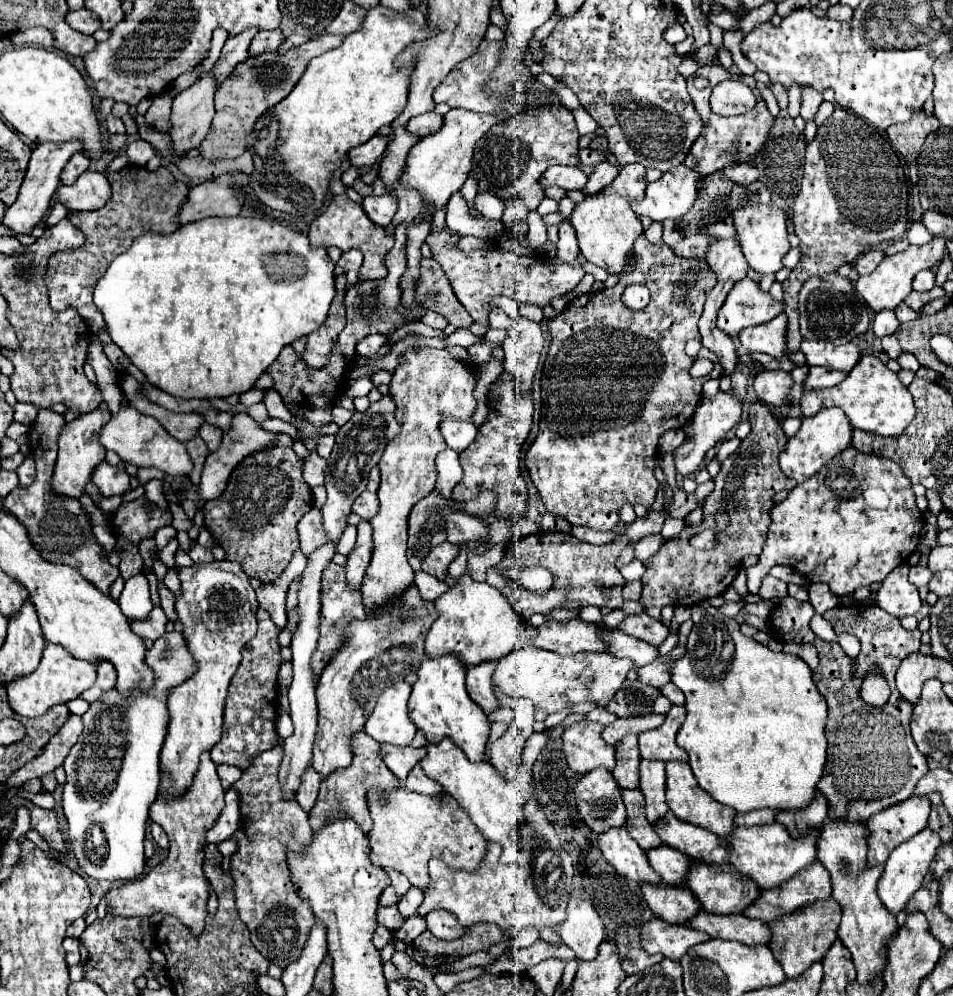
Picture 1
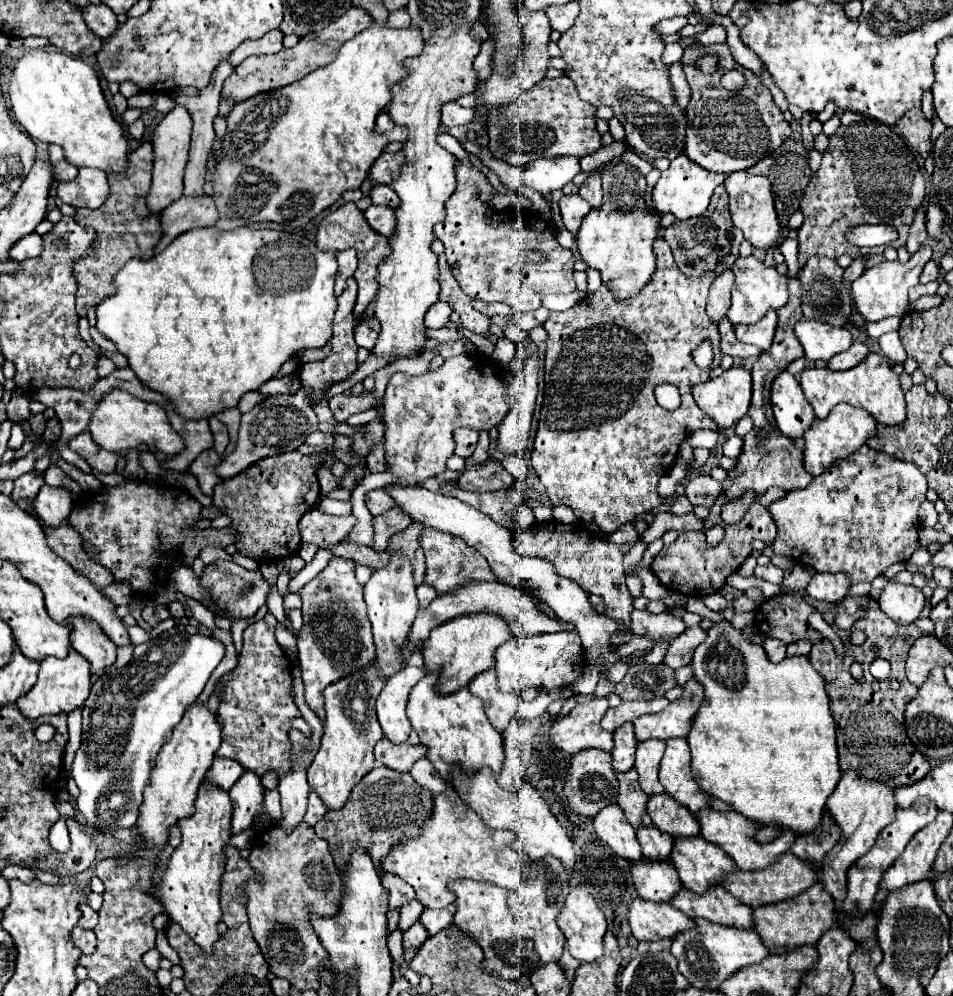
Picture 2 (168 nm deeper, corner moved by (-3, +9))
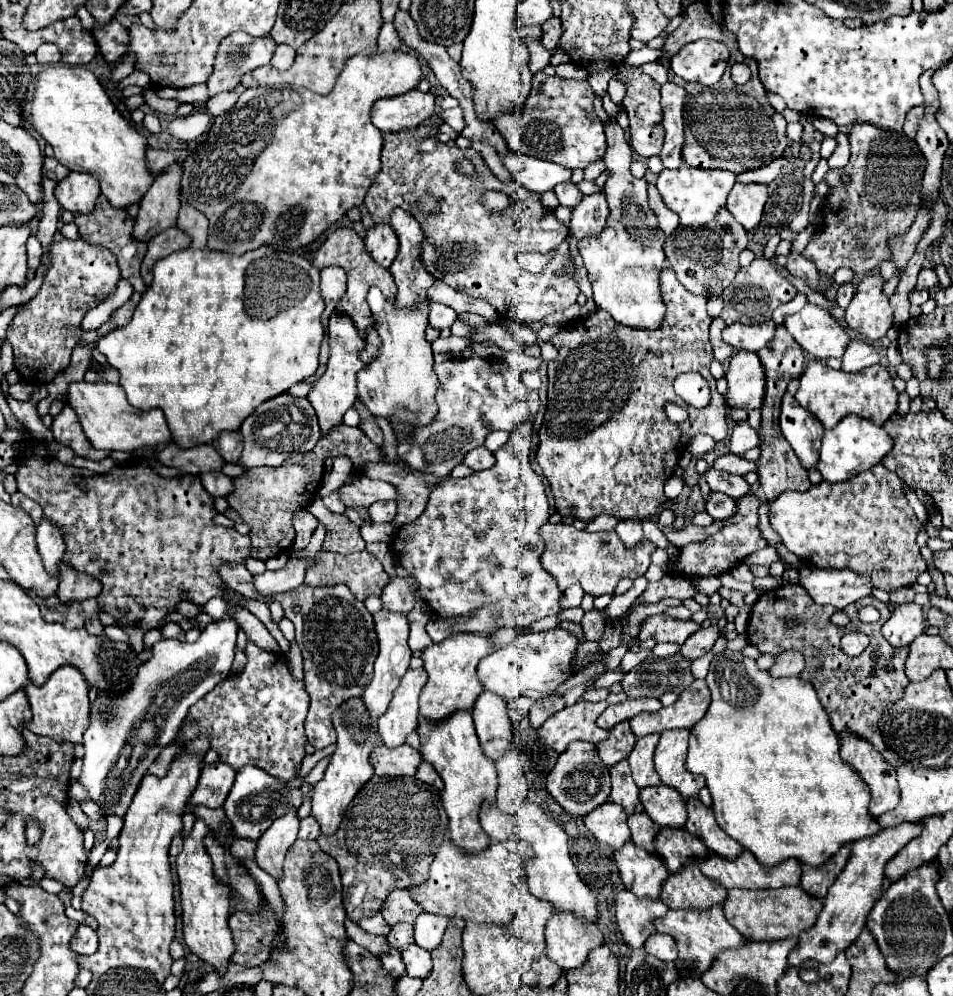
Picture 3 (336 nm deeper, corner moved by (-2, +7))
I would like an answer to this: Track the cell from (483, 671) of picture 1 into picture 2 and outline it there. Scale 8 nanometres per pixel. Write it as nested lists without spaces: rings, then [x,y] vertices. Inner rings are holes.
[[[488,669],[484,673],[480,673],[470,685],[468,691],[478,697],[484,705],[484,713],[488,717],[488,721],[492,723],[492,727],[504,735],[504,731],[508,729],[510,719],[516,715],[516,707],[520,703],[516,693],[502,693],[498,689],[498,681],[494,675],[494,669]]]

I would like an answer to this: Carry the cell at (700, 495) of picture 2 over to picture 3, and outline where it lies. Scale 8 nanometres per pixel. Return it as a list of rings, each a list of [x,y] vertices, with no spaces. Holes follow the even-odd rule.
[[[711,491],[709,497],[703,501],[703,505],[705,505],[705,511],[717,521],[723,521],[725,517],[735,515],[735,501],[725,493]]]

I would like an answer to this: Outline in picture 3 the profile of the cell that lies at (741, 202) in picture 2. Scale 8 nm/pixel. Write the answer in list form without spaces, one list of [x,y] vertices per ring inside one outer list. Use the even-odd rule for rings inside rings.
[[[735,183],[727,195],[727,209],[743,225],[745,231],[759,227],[763,217],[763,207],[767,201],[767,185],[757,183]]]

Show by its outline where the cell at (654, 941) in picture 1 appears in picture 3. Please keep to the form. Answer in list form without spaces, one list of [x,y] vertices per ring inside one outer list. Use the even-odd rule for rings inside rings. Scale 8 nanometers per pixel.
[[[629,889],[619,891],[615,909],[623,939],[635,949],[643,947],[649,935],[655,933],[655,919],[665,917],[665,913],[669,911],[661,899],[651,901],[647,897],[635,897]]]

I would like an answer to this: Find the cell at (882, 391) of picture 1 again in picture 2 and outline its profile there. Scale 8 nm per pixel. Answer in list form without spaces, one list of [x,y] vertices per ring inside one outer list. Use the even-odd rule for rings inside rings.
[[[870,353],[858,367],[852,367],[844,373],[808,367],[800,375],[800,385],[818,419],[828,417],[832,407],[836,407],[838,403],[862,407],[882,425],[900,425],[906,419],[906,403],[898,383],[898,375],[892,371],[890,361],[878,353]]]

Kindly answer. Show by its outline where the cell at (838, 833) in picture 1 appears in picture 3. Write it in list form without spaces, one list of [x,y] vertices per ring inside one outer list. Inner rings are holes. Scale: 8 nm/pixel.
[[[843,733],[841,737],[841,759],[855,769],[855,773],[861,777],[861,781],[871,791],[871,805],[869,813],[873,819],[879,815],[893,811],[899,803],[899,785],[895,767],[887,765],[881,757],[881,753],[869,745],[867,741]]]

